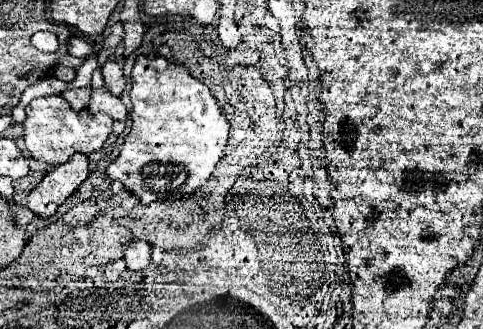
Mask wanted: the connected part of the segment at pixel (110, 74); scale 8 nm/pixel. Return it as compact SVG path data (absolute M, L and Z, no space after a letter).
M117 60L105 62L101 70L103 70L105 86L107 86L115 96L119 96L119 94L125 90L125 76L123 76L123 72L121 72L119 62L117 62Z

